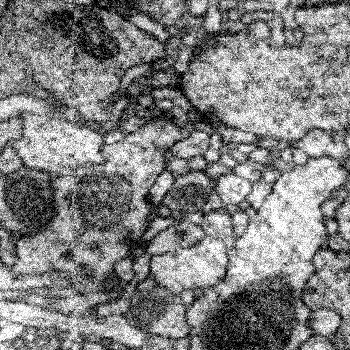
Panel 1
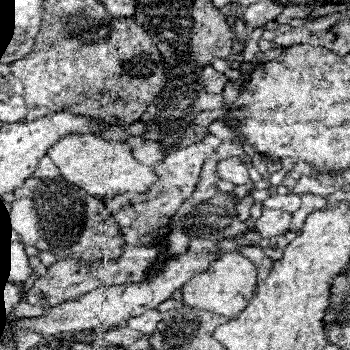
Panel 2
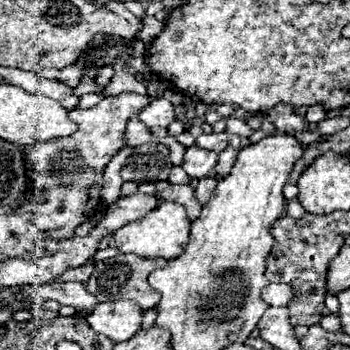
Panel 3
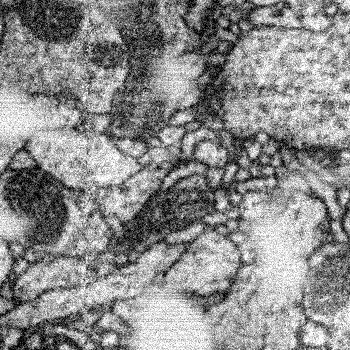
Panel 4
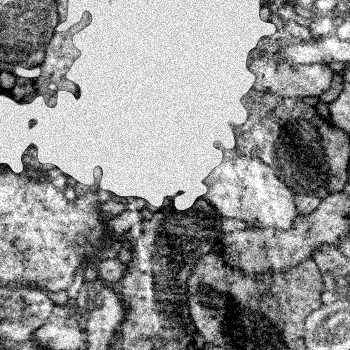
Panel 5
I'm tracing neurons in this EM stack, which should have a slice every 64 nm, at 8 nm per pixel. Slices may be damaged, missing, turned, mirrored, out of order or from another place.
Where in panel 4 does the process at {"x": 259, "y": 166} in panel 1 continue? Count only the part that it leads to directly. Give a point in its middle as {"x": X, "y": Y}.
{"x": 268, "y": 184}

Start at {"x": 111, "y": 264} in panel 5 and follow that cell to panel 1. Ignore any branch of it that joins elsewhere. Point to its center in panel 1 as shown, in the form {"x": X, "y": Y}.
{"x": 79, "y": 54}

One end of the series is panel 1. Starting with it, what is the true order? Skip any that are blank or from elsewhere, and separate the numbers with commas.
1, 3, 2, 4, 5

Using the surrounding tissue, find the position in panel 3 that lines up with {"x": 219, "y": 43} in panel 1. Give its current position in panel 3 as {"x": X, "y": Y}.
{"x": 184, "y": 12}

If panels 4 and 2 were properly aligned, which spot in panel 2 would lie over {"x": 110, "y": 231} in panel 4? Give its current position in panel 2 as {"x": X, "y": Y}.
{"x": 130, "y": 244}

